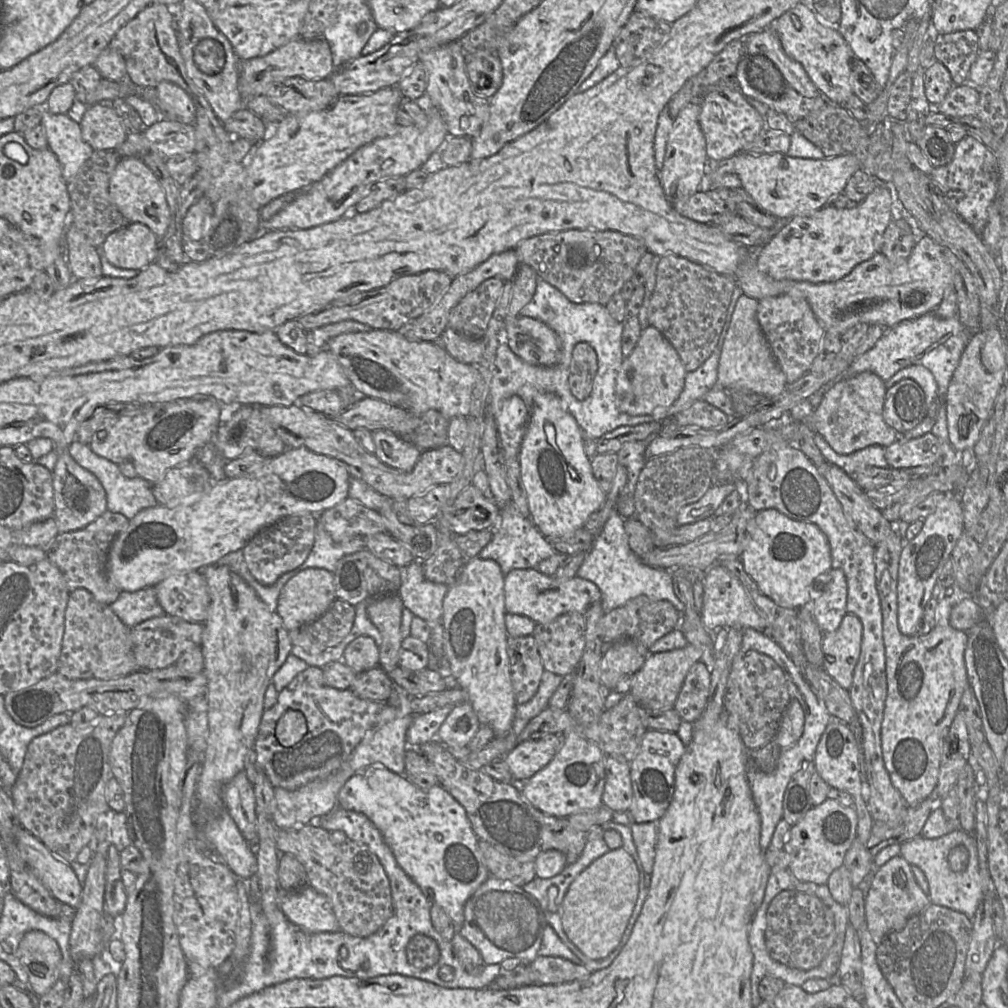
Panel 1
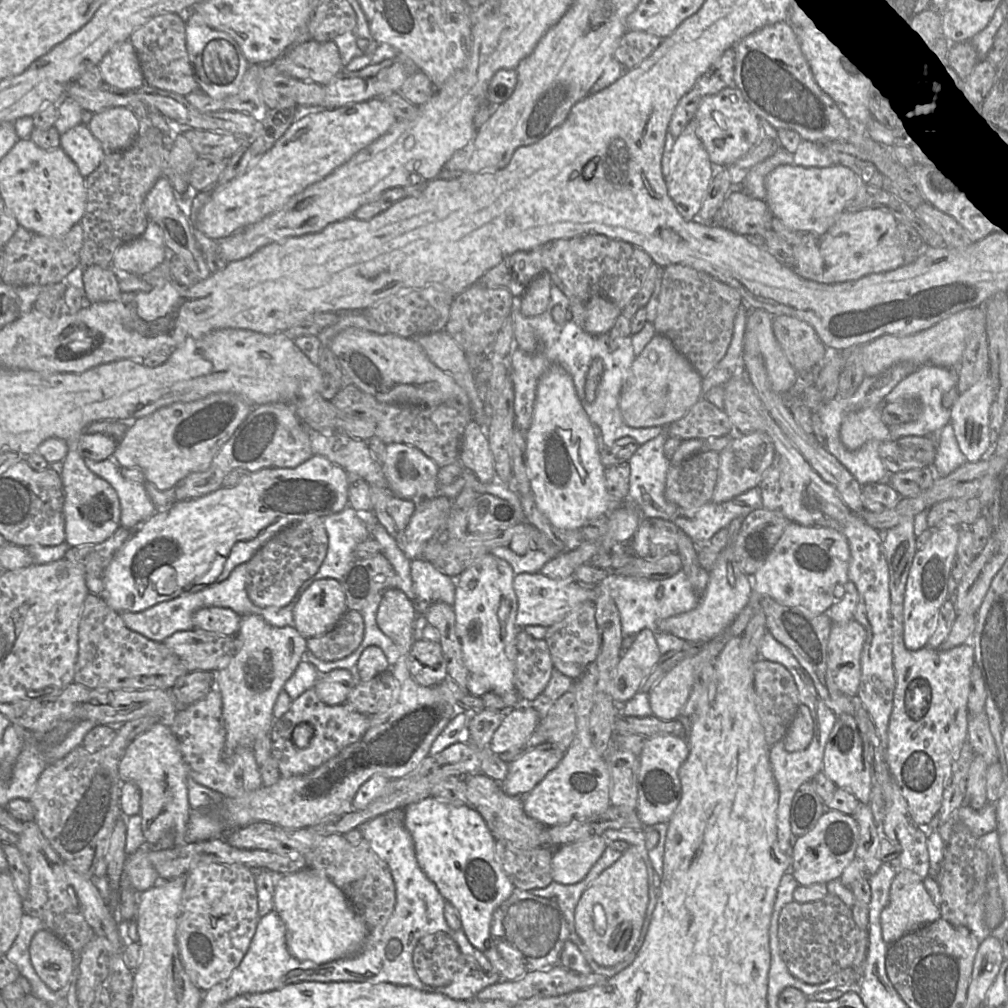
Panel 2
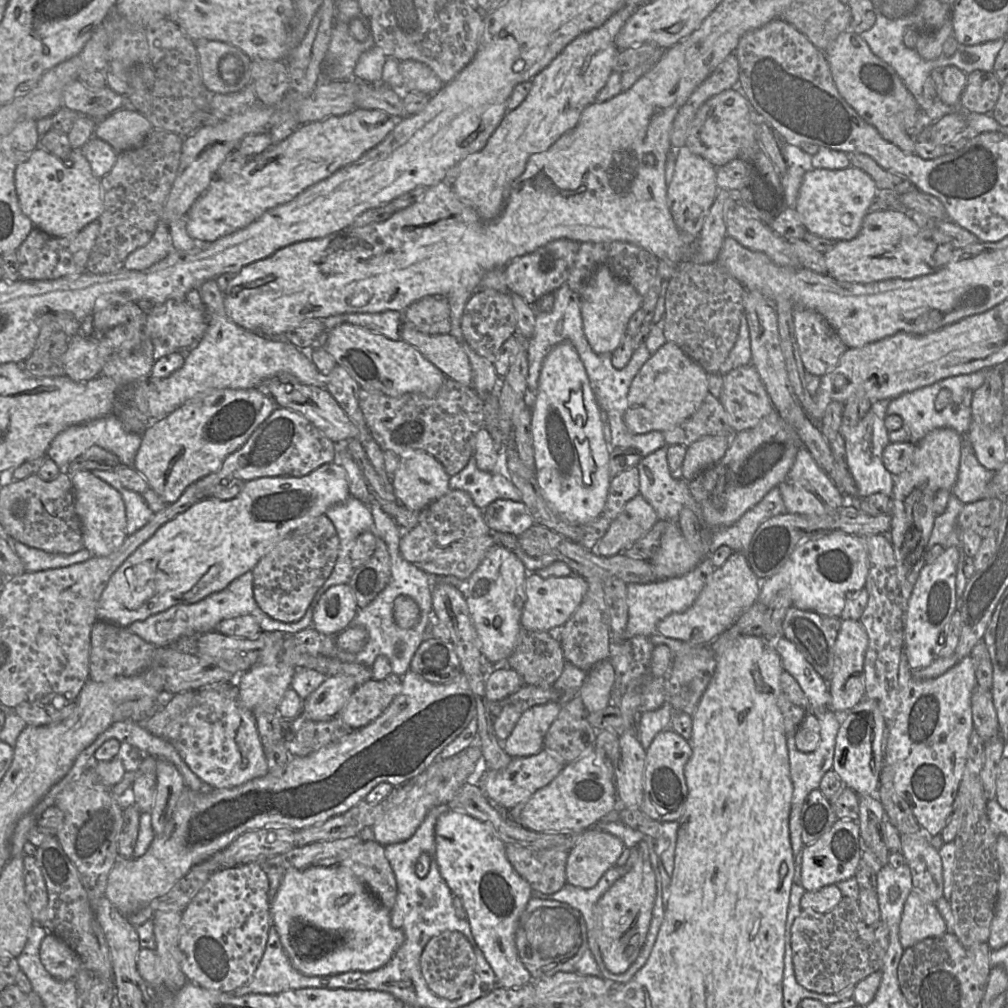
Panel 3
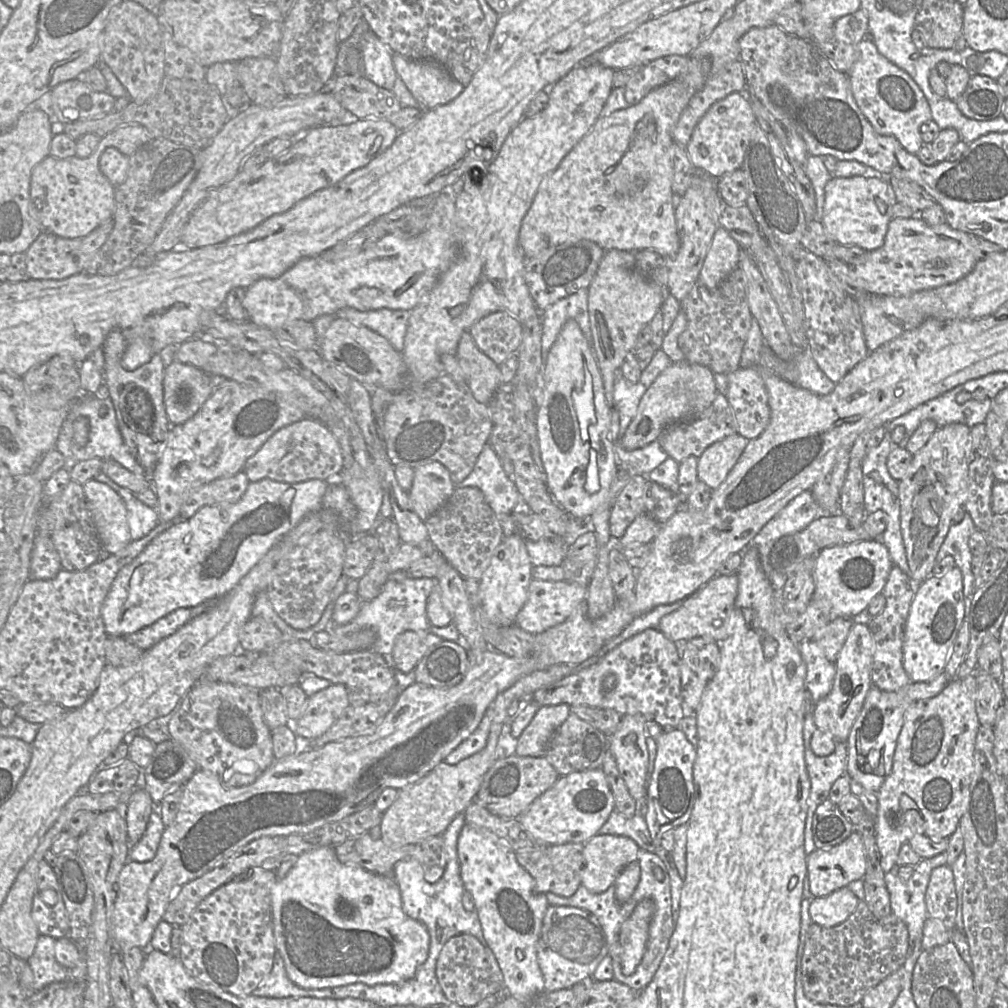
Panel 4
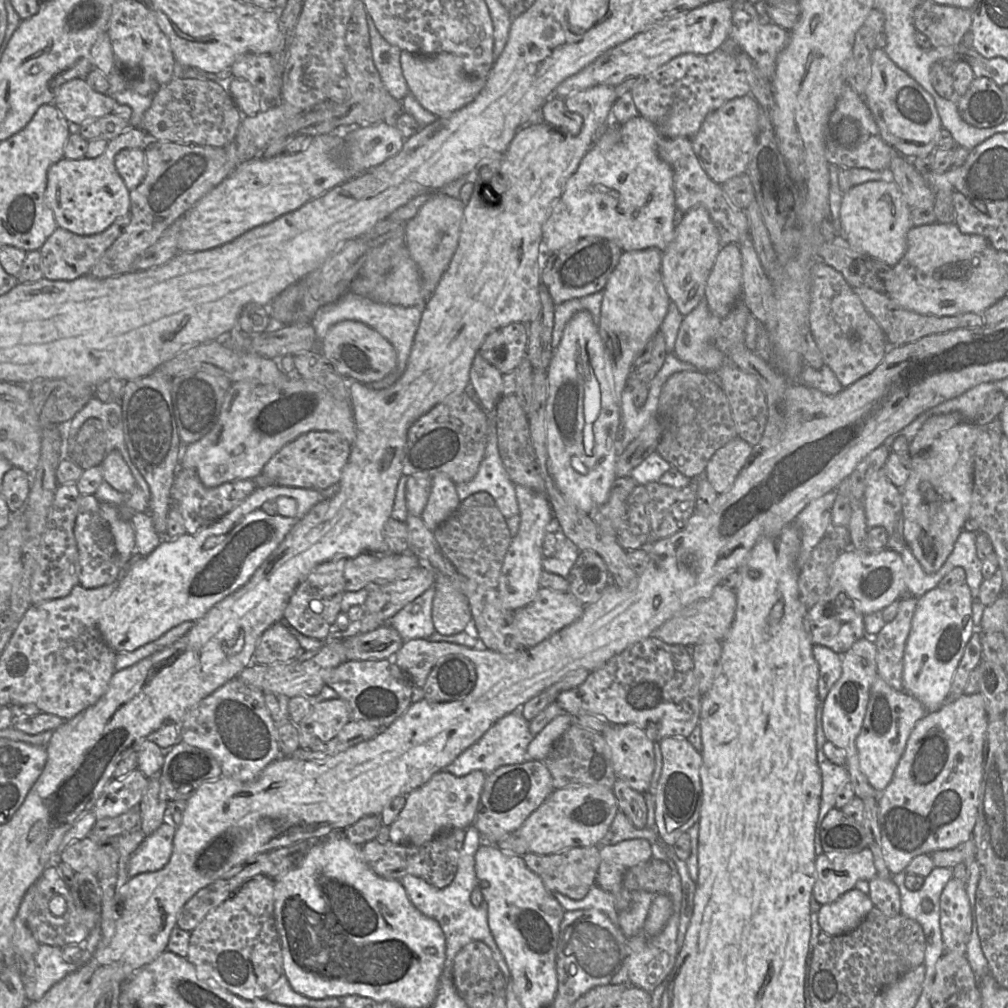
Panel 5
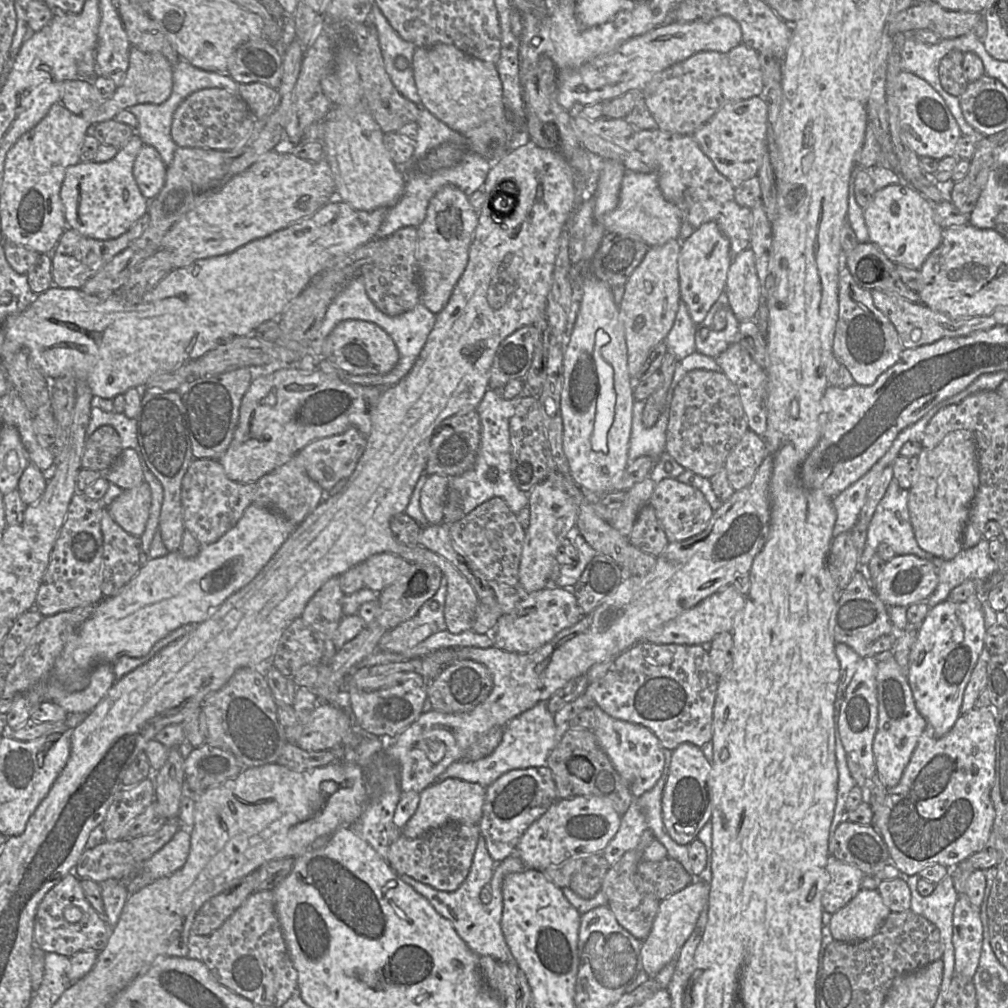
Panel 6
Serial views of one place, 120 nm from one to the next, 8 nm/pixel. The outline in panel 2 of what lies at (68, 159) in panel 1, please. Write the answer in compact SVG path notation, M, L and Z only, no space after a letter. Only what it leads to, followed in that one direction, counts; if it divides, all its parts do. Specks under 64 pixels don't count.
M84 123L60 135L60 148L73 160L84 177L99 166L106 154Z

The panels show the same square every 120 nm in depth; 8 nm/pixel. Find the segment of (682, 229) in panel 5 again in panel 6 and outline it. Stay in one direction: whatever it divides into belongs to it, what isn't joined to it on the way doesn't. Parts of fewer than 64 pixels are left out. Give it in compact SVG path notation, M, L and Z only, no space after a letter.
M713 221L702 224L681 242L678 258L680 298L687 305L695 325L703 322L711 307L724 293L732 259L729 241Z

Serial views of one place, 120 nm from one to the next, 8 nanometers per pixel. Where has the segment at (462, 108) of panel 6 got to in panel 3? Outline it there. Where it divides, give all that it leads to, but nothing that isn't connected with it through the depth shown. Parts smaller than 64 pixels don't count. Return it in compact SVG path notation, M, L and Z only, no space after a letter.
M399 61L399 72L409 91L432 96L444 86L444 83L431 68L418 61Z

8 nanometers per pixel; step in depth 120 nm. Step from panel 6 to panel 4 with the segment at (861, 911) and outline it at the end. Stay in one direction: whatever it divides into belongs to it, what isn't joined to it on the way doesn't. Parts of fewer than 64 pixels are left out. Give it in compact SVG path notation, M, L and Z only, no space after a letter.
M847 888L810 900L809 915L817 925L833 927L844 922L856 909L859 899Z

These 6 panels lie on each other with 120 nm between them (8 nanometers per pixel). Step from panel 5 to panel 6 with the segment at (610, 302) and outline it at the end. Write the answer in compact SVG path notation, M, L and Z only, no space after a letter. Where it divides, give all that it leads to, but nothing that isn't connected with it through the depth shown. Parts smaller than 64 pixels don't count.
M670 240L663 245L650 247L642 262L625 283L625 291L619 303L619 319L623 325L631 382L638 383L637 371L656 345L665 342L679 308L680 283L678 258L681 242Z

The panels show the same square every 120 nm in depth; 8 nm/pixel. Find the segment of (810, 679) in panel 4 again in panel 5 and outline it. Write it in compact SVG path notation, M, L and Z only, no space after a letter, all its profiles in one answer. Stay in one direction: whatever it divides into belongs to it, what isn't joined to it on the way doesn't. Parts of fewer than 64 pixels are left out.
M814 645L812 653L819 667L818 698L823 701L842 675L842 655L822 645Z

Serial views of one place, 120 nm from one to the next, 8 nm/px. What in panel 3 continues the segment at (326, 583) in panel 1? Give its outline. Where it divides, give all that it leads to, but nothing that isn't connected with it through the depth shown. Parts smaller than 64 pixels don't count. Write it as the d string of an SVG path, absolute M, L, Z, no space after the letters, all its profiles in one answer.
M348 584L327 589L312 605L312 628L321 635L337 635L351 625L358 606Z

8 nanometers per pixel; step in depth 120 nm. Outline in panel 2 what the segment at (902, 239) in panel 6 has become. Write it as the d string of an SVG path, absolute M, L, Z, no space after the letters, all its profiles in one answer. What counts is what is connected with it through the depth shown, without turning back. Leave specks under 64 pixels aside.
M795 163L780 165L765 179L765 201L773 215L789 226L822 235L846 210L846 203L857 195L863 183L858 172L839 163L829 167L804 167Z

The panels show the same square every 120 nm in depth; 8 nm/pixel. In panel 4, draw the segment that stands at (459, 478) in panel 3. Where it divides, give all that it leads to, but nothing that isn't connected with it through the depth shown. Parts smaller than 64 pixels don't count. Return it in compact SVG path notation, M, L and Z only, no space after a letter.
M489 443L478 456L472 472L456 489L476 487L480 489L496 515L511 515L520 510L522 499L514 482L505 472L501 458Z

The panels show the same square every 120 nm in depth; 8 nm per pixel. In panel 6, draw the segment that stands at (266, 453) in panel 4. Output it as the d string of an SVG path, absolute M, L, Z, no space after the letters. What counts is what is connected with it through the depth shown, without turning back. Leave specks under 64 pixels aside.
M349 428L347 431L321 438L309 443L300 450L293 459L299 461L307 475L325 491L332 489L339 481L351 477L367 446L367 437L357 429Z

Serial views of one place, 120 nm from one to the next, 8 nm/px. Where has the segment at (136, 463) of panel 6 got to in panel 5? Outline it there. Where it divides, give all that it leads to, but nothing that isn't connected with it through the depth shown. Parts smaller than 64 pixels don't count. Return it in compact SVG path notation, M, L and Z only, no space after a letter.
M119 451L108 453L100 467L104 481L120 493L127 495L137 486L128 464Z

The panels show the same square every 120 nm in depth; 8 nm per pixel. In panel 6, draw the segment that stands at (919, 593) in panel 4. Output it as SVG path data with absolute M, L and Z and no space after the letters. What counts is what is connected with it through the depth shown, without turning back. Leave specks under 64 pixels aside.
M976 594L965 602L946 600L931 607L917 631L907 678L918 711L938 738L946 735L961 715L965 689L985 648L986 629L981 596Z

